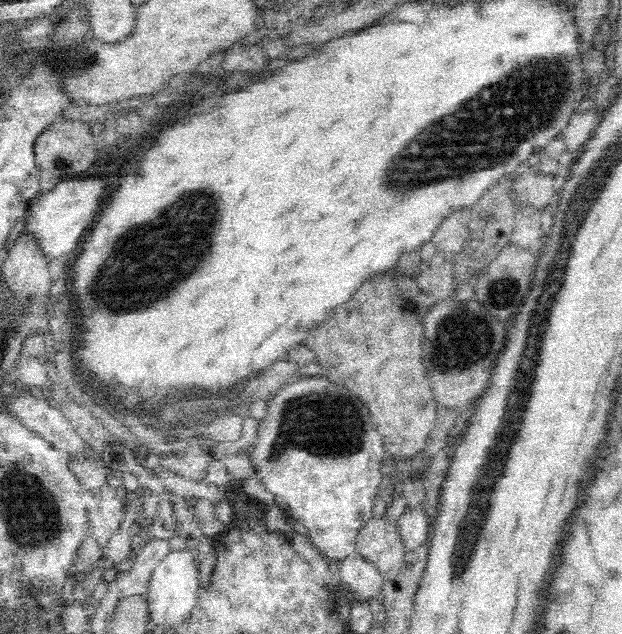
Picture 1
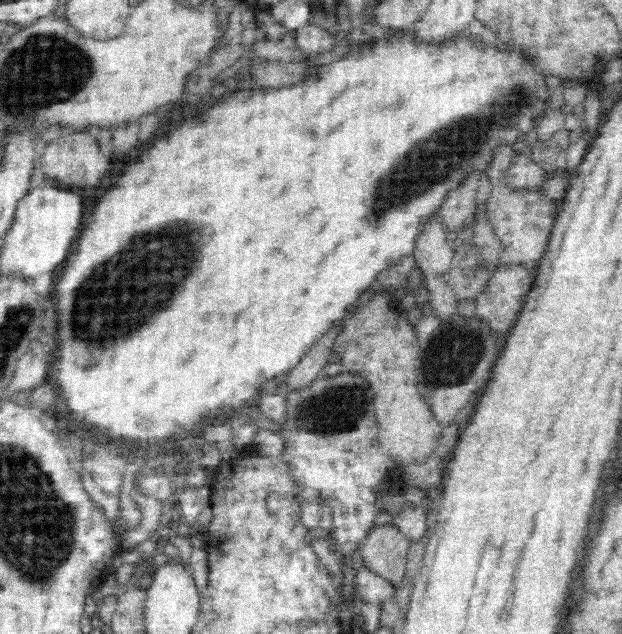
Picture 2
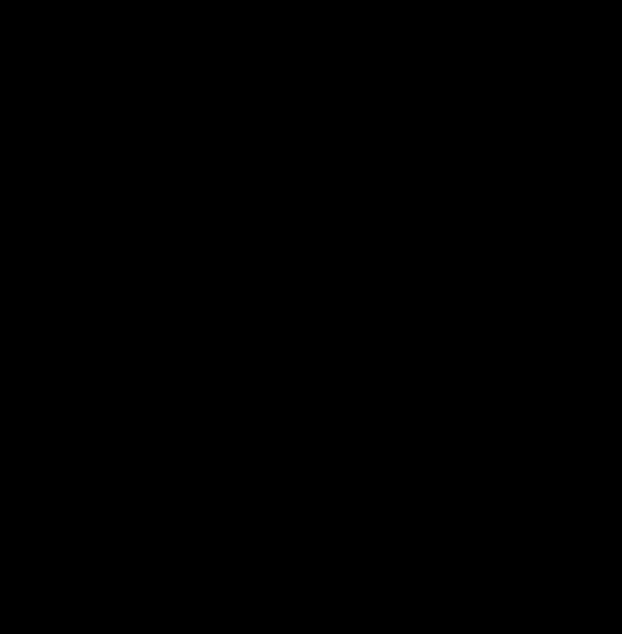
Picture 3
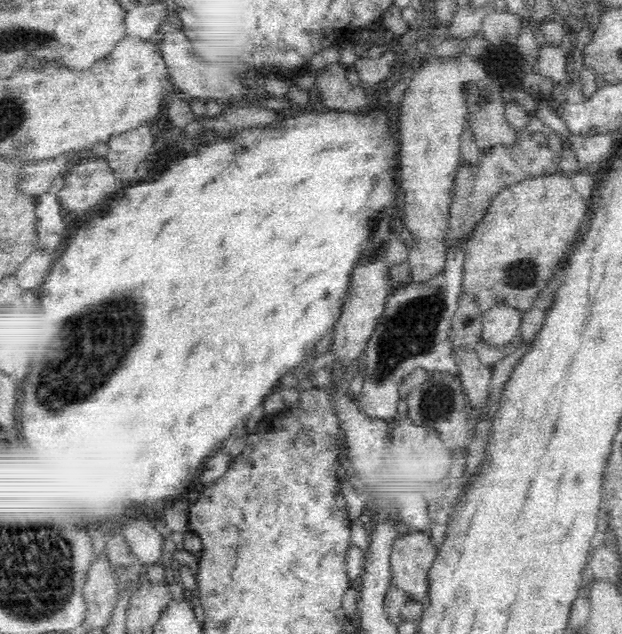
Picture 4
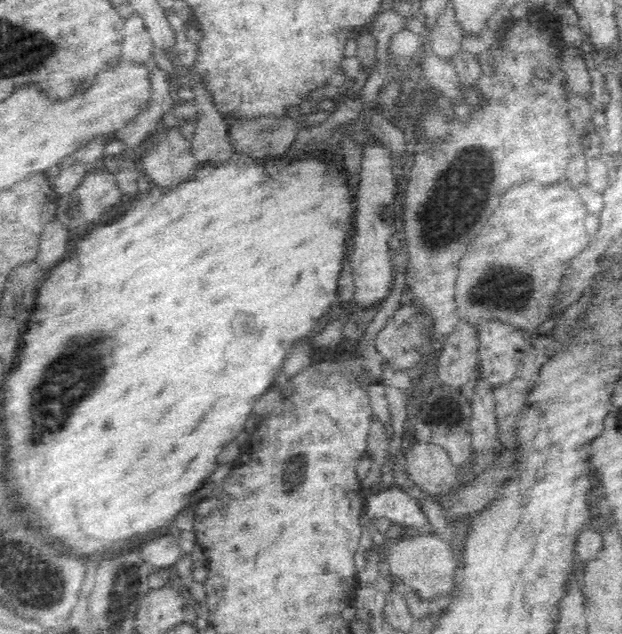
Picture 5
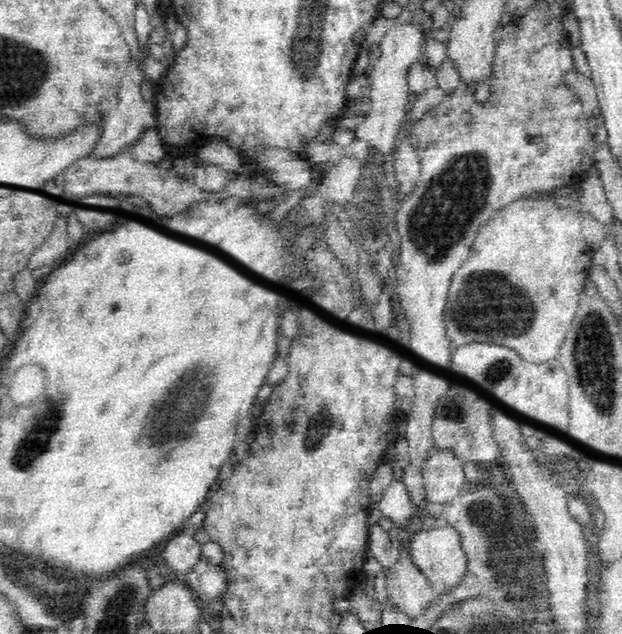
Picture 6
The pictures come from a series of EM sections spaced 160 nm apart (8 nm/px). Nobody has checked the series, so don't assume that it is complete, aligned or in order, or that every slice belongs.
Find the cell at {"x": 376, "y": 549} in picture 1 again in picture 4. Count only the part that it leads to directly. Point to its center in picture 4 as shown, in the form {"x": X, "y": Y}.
{"x": 412, "y": 556}

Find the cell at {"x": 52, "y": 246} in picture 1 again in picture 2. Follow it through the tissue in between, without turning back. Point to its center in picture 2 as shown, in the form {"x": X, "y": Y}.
{"x": 42, "y": 236}

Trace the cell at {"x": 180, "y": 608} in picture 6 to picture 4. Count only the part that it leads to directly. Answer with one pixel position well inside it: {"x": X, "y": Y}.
{"x": 147, "y": 602}

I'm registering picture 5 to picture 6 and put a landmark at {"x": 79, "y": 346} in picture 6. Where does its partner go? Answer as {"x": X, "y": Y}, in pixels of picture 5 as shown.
{"x": 73, "y": 360}

